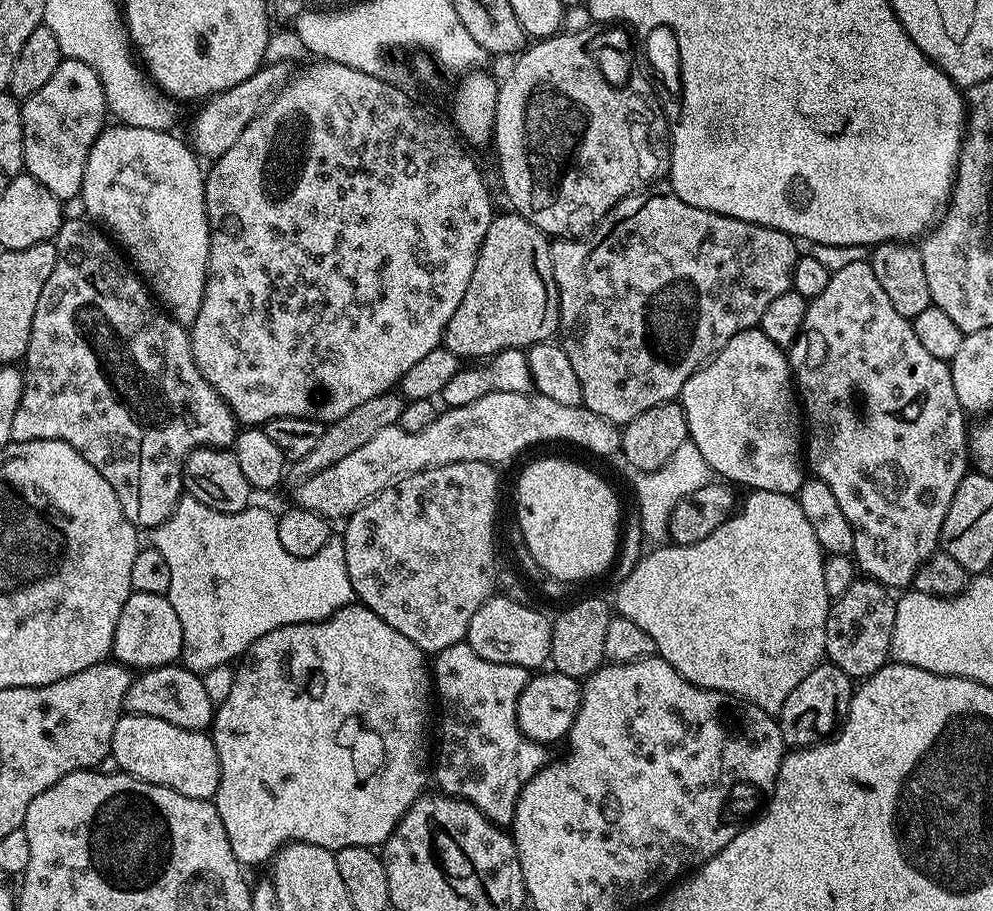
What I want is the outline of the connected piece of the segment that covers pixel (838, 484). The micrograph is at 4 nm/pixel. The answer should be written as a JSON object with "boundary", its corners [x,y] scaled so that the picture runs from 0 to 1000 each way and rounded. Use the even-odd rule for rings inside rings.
{"boundary":[[[873,284],[859,288],[856,292],[848,292],[848,296],[838,300],[836,310],[824,327],[814,332],[810,360],[796,383],[796,407],[808,440],[808,452],[812,458],[812,509],[817,521],[823,527],[832,529],[848,555],[848,564],[852,564],[852,573],[856,573],[860,586],[860,599],[857,609],[862,616],[863,625],[873,636],[883,637],[895,648],[910,648],[917,642],[920,630],[945,604],[949,573],[953,569],[953,560],[957,560],[957,551],[961,551],[961,538],[965,538],[965,529],[977,517],[975,499],[976,467],[971,467],[973,453],[965,441],[965,432],[961,432],[961,415],[956,396],[941,393],[928,375],[924,375],[924,367],[920,367],[918,351],[904,345],[900,340],[900,332],[880,302],[877,289]]]}

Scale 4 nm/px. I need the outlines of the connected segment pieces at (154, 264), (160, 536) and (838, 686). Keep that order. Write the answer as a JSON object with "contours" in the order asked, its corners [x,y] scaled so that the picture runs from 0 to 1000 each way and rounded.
{"contours":[[[[120,134],[114,137],[114,141],[106,138],[95,160],[91,160],[80,213],[85,232],[102,251],[112,256],[169,346],[183,357],[192,358],[203,336],[213,260],[205,216],[206,186],[201,186],[202,177],[192,161],[172,144],[139,142]]],[[[182,543],[177,559],[157,580],[152,581],[152,600],[167,613],[171,620],[171,648],[169,660],[183,683],[185,714],[183,728],[192,738],[204,740],[216,731],[234,729],[249,717],[250,710],[264,696],[293,685],[319,685],[335,676],[341,667],[355,662],[356,651],[352,643],[352,630],[348,630],[348,604],[342,586],[331,587],[328,599],[312,613],[300,613],[288,608],[280,592],[280,566],[276,561],[251,555],[242,562],[221,562],[203,555],[199,547]]],[[[828,727],[792,766],[788,779],[783,783],[783,794],[788,801],[788,810],[794,819],[817,819],[825,817],[843,802],[844,791],[853,783],[854,773],[858,768],[860,748],[842,729]]]]}

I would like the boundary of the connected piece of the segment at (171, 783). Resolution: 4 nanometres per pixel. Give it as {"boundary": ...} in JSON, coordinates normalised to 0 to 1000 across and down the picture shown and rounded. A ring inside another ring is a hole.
{"boundary":[[[125,784],[119,797],[115,797],[112,828],[119,834],[122,849],[179,867],[187,876],[213,878],[220,867],[220,823],[208,802],[187,801],[175,797],[175,793],[163,793],[163,788]]]}

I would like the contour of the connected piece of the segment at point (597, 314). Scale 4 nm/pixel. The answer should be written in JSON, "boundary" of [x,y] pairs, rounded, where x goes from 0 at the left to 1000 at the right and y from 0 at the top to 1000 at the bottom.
{"boundary":[[[657,204],[623,220],[604,240],[604,245],[596,251],[591,261],[560,261],[555,265],[554,292],[558,292],[558,310],[564,328],[562,377],[568,383],[570,393],[574,393],[578,411],[582,411],[582,424],[586,424],[588,438],[587,447],[621,468],[632,465],[642,459],[642,454],[648,454],[659,446],[678,442],[684,436],[687,424],[691,424],[691,415],[695,415],[695,411],[699,411],[721,391],[723,384],[727,384],[727,380],[731,380],[731,375],[739,371],[739,367],[762,359],[767,345],[771,345],[771,336],[775,336],[779,327],[784,327],[797,317],[800,292],[804,284],[803,265],[788,252],[747,244],[743,239],[695,226],[695,222],[687,222],[687,217],[683,217],[683,213],[678,211],[676,205],[665,205]]]}

